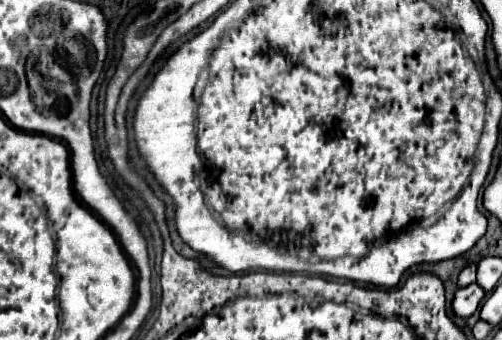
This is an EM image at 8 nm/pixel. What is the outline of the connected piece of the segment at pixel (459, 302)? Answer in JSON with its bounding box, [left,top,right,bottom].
[451,284,485,318]

